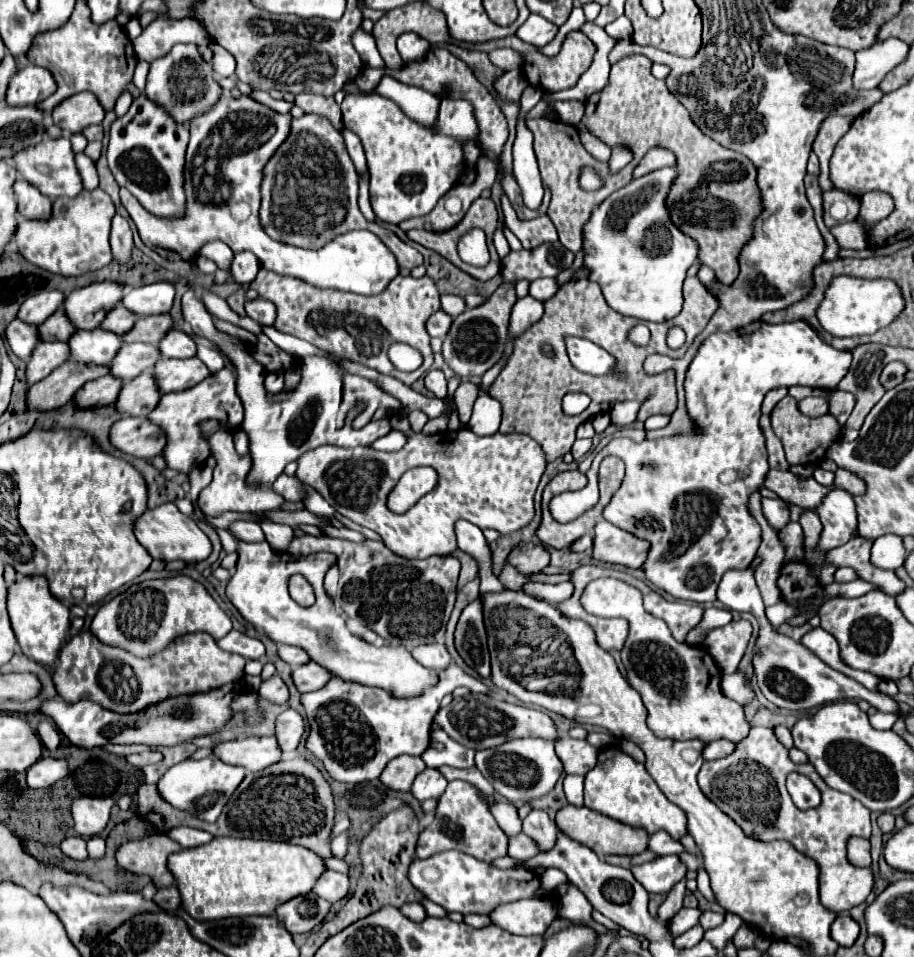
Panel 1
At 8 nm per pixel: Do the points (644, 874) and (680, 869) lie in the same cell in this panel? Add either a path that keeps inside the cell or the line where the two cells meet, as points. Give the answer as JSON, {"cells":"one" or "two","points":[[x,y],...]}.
{"cells":"one","points":[[663,869],[674,875]]}

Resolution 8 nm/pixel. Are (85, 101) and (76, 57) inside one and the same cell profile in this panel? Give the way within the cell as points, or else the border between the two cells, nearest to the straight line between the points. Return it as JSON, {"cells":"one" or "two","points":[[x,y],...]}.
{"cells":"two","points":[[52,112],[64,100],[85,91],[93,92],[107,111]]}

